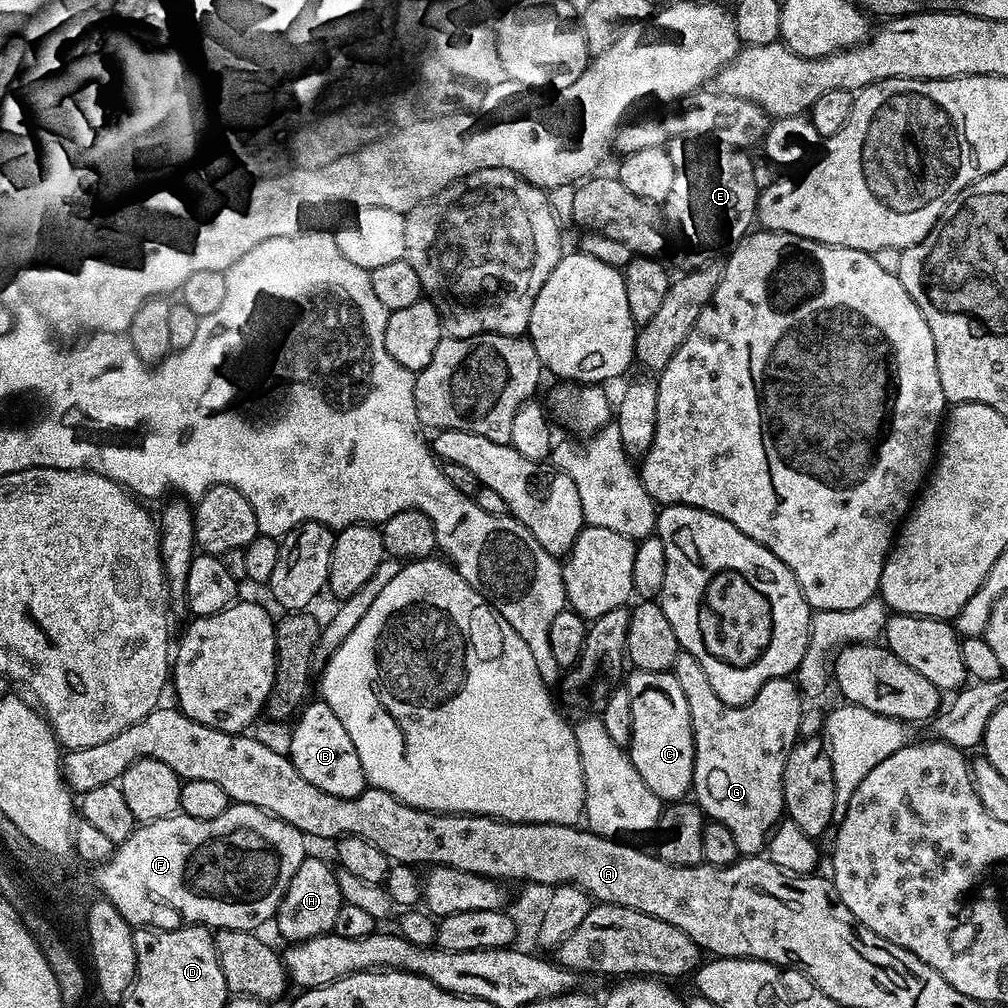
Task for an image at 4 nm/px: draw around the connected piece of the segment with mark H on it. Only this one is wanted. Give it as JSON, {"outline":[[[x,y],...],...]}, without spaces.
{"outline":[[[309,855],[302,862],[302,866],[298,866],[294,878],[290,878],[290,886],[286,886],[286,894],[274,917],[274,925],[276,924],[284,942],[326,936],[335,929],[342,901],[336,868],[329,864],[316,856]]]}

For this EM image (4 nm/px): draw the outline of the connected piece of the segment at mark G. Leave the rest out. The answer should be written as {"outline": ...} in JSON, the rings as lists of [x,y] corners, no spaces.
{"outline":[[[681,651],[677,656],[674,671],[678,678],[678,686],[682,686],[682,694],[686,694],[686,706],[690,706],[692,715],[692,737],[696,743],[692,775],[695,803],[709,821],[726,826],[726,830],[730,830],[741,856],[761,855],[767,849],[768,837],[785,815],[784,767],[789,750],[796,745],[802,732],[801,692],[795,679],[785,678],[766,682],[766,686],[758,690],[758,694],[749,704],[731,708],[720,701],[718,694],[714,694],[710,678],[706,678],[702,666],[698,666],[698,662],[689,652]]]}

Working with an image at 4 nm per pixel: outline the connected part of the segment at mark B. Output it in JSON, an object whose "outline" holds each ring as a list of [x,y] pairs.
{"outline":[[[316,698],[313,704],[312,701],[305,703],[292,726],[292,737],[288,740],[286,752],[306,782],[338,798],[354,798],[364,792],[366,781],[362,762],[358,762],[358,750],[354,750],[354,742],[350,742],[346,726],[338,722],[338,714],[334,714],[334,710],[330,710],[323,699]]]}

